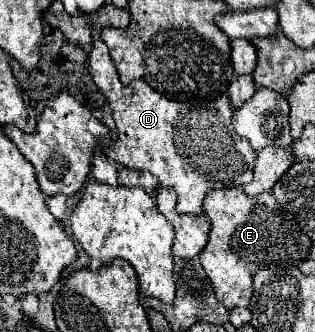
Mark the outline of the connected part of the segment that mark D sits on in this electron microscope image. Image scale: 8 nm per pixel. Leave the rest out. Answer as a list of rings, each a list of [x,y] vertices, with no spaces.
[[[93,31],[93,49],[85,63],[87,71],[93,77],[93,83],[99,87],[99,91],[105,95],[111,115],[117,127],[117,141],[111,143],[105,151],[113,153],[115,159],[135,171],[149,171],[163,187],[173,187],[179,195],[177,211],[189,213],[189,215],[203,215],[203,197],[211,189],[221,189],[225,185],[245,185],[253,179],[253,163],[255,163],[255,151],[251,149],[249,141],[245,137],[239,137],[231,125],[233,107],[229,103],[229,97],[221,93],[215,97],[215,101],[199,101],[199,105],[189,101],[175,101],[163,97],[159,91],[151,89],[145,81],[131,81],[131,85],[123,85],[119,81],[119,75],[115,71],[115,65],[109,57],[109,49],[99,39],[99,31]]]

